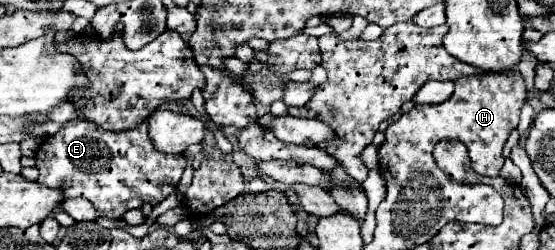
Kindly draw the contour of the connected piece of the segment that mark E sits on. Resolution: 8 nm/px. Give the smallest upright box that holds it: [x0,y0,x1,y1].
[36,119,188,219]

